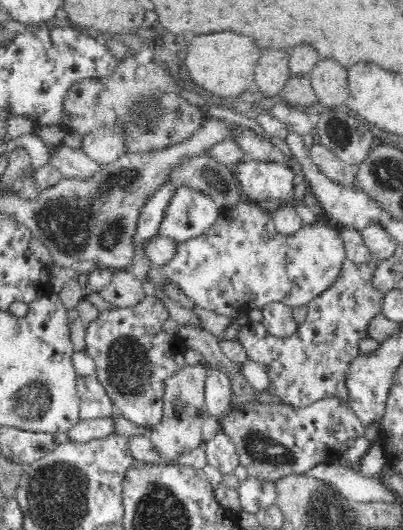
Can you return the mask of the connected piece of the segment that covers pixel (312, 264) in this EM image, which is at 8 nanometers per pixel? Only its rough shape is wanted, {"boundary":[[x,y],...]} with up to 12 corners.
{"boundary":[[222,209],[149,271],[233,317],[306,305],[346,259],[335,227]]}

